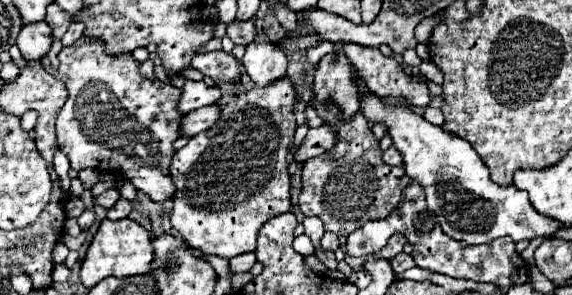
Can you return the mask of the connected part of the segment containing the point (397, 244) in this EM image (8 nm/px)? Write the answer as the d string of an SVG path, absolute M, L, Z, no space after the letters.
M393 235L391 239L389 239L389 253L387 255L381 255L381 257L385 257L385 259L391 259L391 257L395 257L397 253L401 253L403 251L403 245L407 243L407 239L403 239L403 235Z

